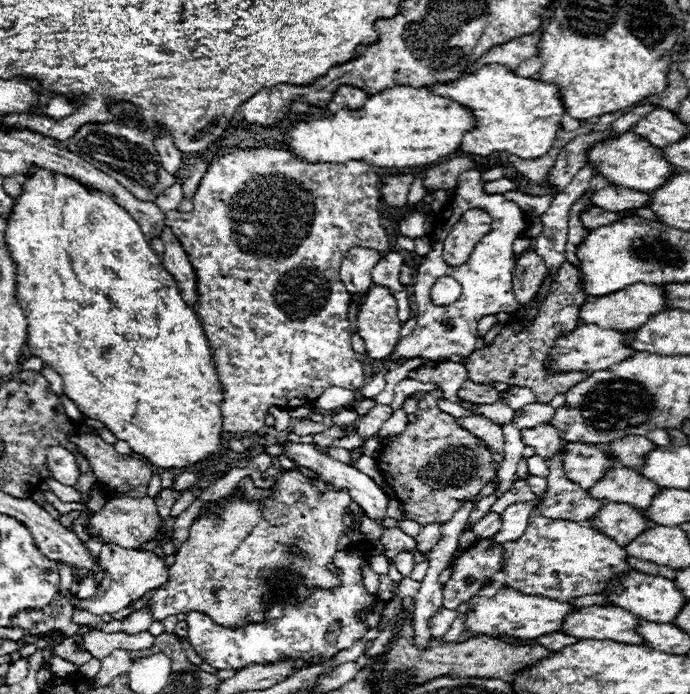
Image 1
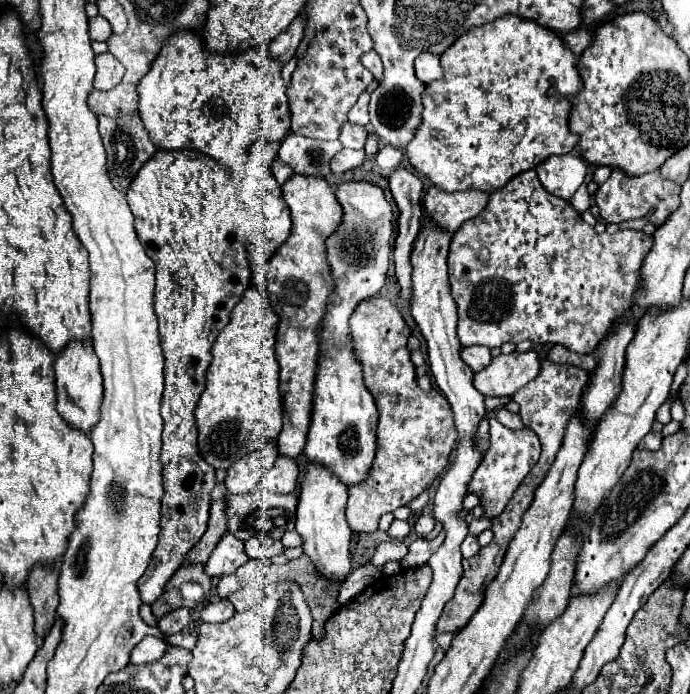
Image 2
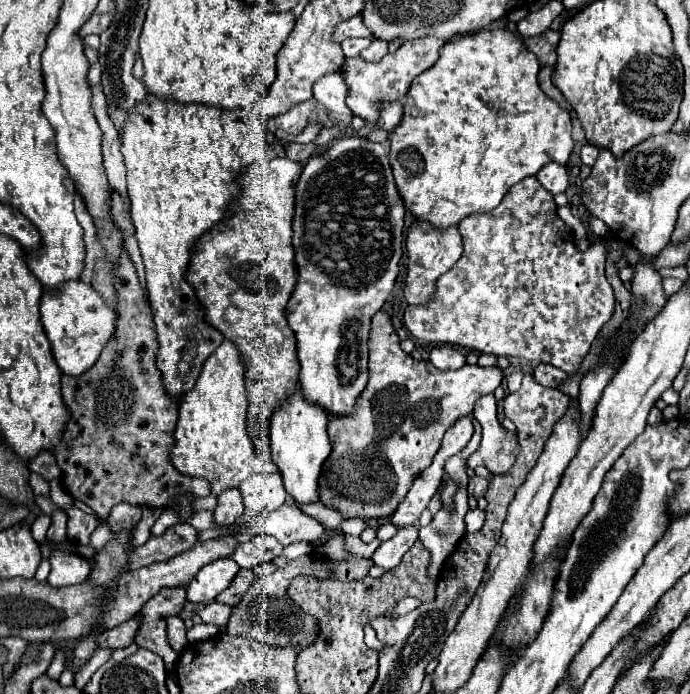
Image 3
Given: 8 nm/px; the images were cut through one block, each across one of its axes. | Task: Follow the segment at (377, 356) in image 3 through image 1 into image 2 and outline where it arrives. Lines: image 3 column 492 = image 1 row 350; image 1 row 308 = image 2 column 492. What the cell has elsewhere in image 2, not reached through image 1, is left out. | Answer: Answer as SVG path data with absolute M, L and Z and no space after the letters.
M528 350L524 354L520 354L520 352L512 352L508 356L500 354L500 356L492 358L492 362L482 372L474 374L474 388L478 388L478 392L484 396L512 396L524 384L534 380L538 370L540 370L540 356L532 350Z

